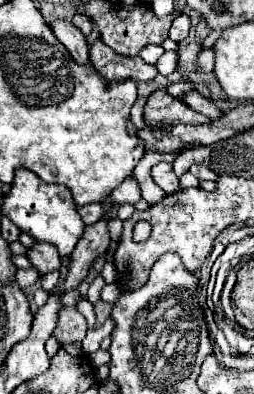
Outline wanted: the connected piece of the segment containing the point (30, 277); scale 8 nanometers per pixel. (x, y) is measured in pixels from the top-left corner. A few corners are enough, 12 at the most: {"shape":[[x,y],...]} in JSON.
{"shape":[[18,269],[16,281],[26,291],[38,281],[38,271]]}

